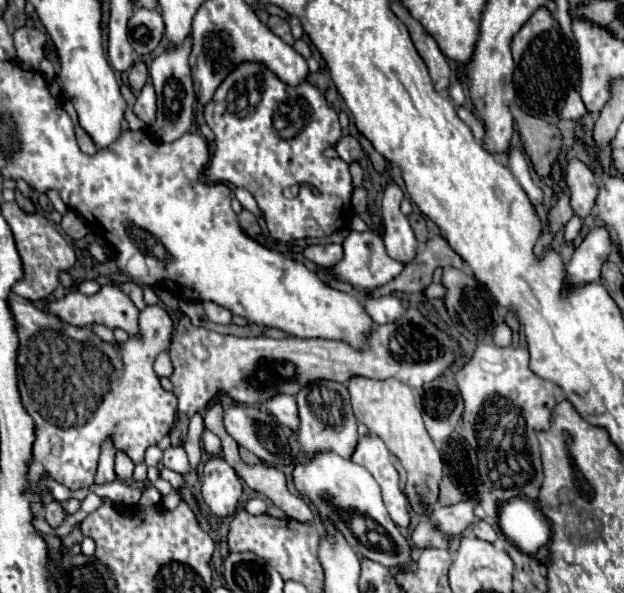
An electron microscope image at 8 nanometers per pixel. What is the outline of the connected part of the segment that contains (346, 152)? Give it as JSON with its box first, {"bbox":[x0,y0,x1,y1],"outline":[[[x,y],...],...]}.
{"bbox":[335,136,363,164],"outline":[[[343,136],[343,138],[335,144],[335,150],[337,150],[339,158],[345,160],[347,164],[363,158],[363,150],[361,150],[359,142],[357,142],[353,136]]]}

